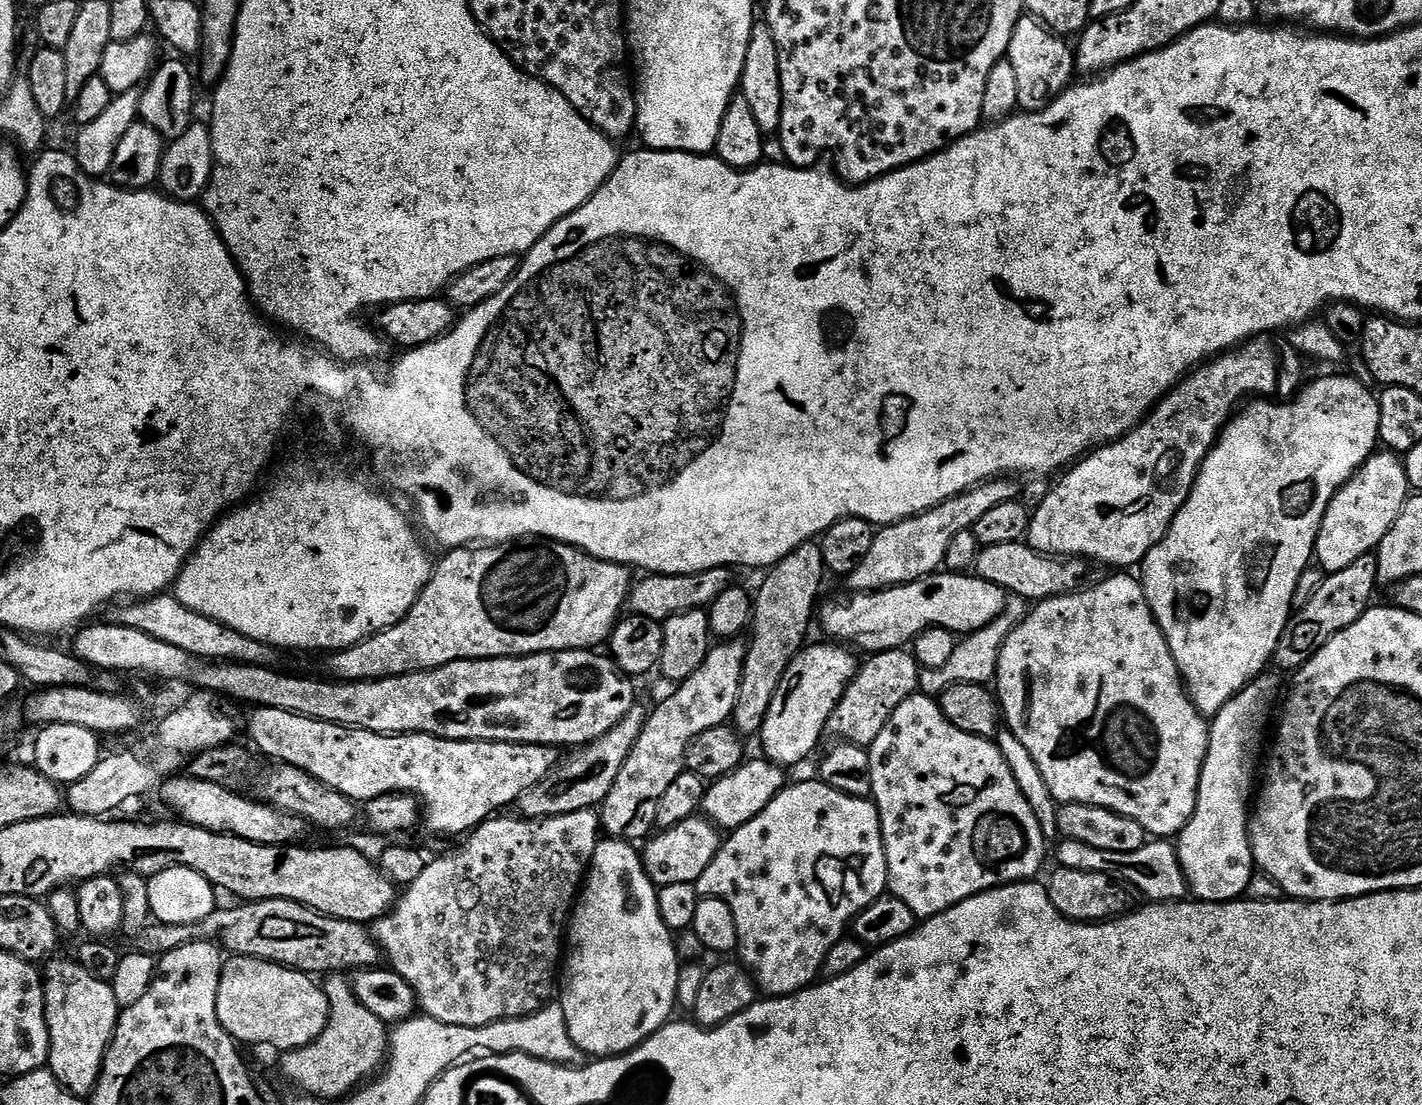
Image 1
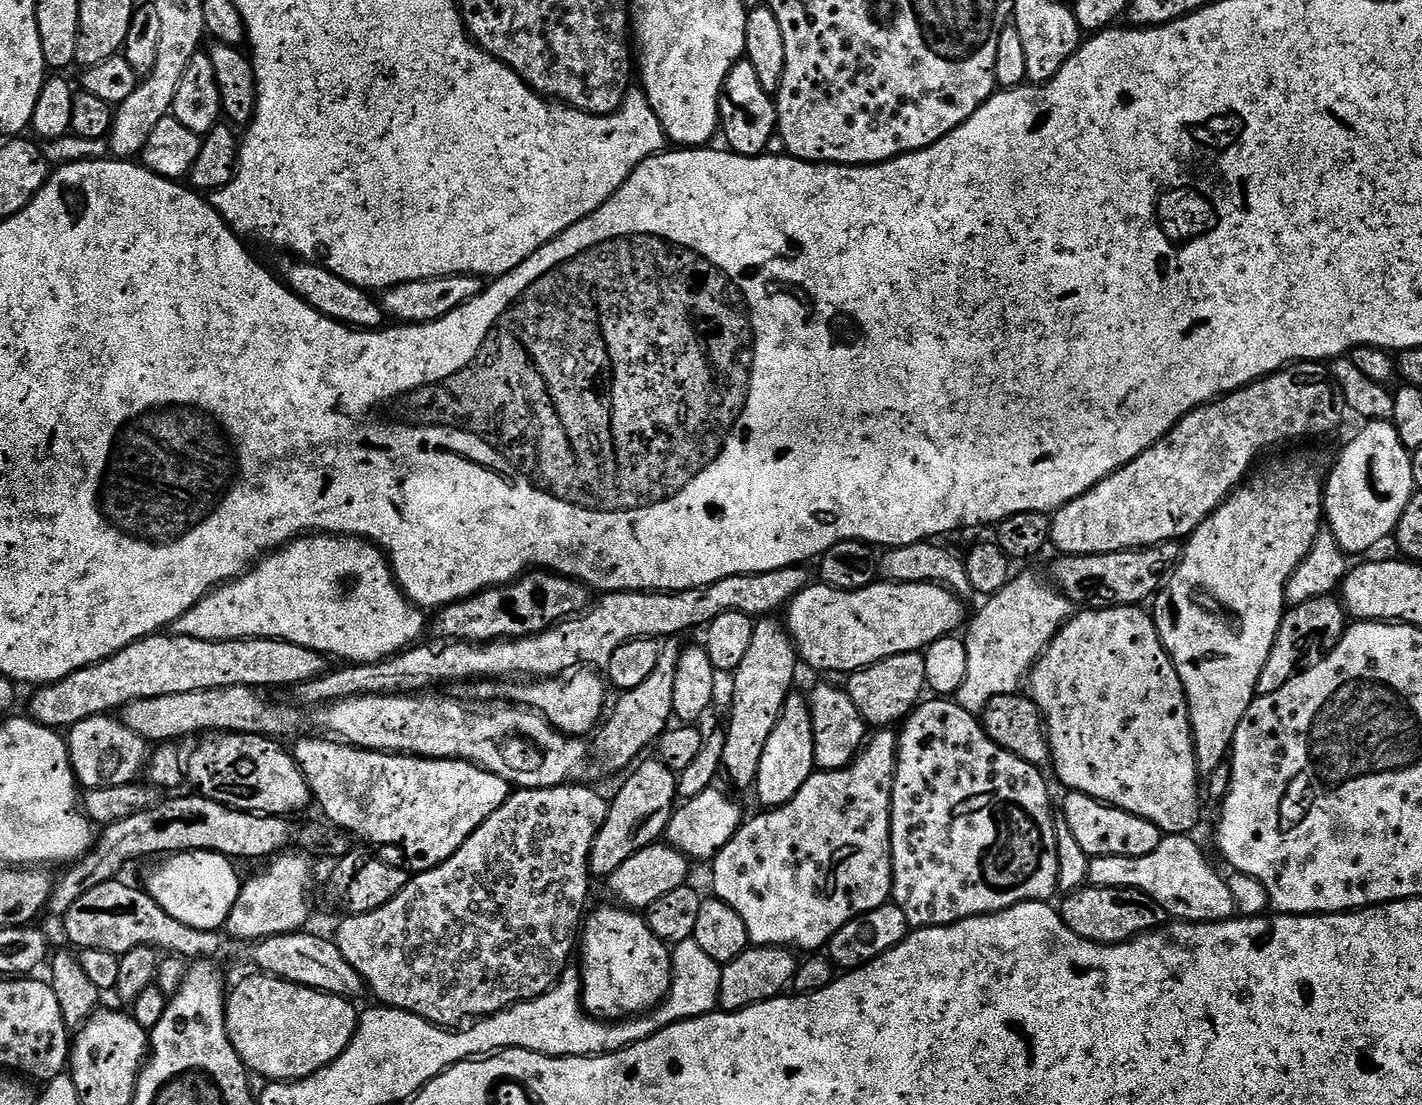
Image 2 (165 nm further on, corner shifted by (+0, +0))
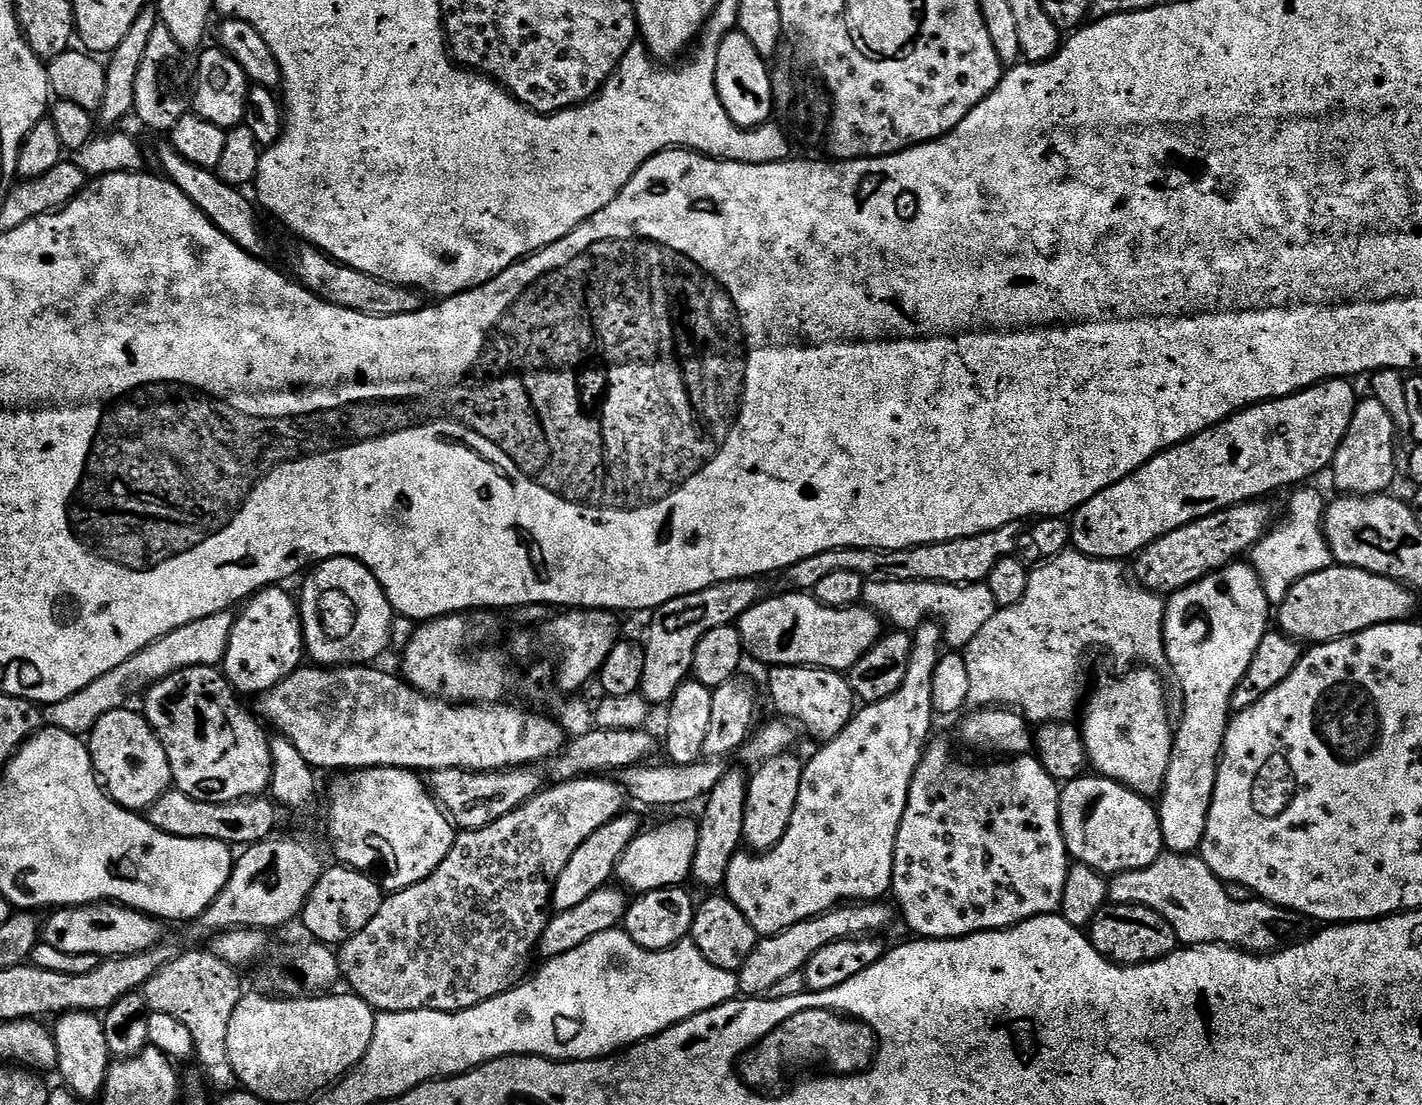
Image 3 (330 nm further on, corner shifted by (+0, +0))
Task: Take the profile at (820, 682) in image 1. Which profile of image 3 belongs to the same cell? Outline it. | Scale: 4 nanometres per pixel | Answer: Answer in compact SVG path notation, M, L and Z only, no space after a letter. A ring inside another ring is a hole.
M796 754L779 756L773 760L763 761L756 773L751 773L746 798L746 822L744 823L744 844L751 851L759 854L768 852L778 846L784 839L790 826L790 818L794 818L794 806L798 802L798 794L802 786L802 774L805 761L799 760Z

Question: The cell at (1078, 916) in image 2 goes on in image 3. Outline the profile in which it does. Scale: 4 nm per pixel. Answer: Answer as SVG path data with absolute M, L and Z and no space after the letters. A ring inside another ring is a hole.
M1109 903L1100 911L1096 923L1091 925L1092 945L1113 964L1148 964L1169 956L1178 947L1176 931L1162 914L1137 904Z

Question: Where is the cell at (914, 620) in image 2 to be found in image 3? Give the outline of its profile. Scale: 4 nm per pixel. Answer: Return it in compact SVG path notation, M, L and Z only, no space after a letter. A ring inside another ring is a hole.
M788 590L785 596L761 599L738 621L740 637L747 655L767 666L802 664L805 668L830 668L847 673L882 635L881 617L870 608L831 608L818 602L815 595Z

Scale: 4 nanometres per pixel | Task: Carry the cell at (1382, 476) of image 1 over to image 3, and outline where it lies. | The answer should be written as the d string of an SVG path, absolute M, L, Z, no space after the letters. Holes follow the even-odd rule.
M1375 398L1367 399L1361 399L1357 403L1352 426L1330 465L1330 472L1336 475L1336 484L1341 488L1339 491L1349 496L1378 496L1387 493L1391 489L1388 487L1396 480L1396 423L1390 416L1390 410L1386 410L1382 402Z

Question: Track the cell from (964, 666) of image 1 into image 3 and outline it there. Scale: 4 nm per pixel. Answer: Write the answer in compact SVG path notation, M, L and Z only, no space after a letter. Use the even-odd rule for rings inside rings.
M1069 550L1058 554L1058 558L1049 560L1031 569L1030 586L1026 592L1026 598L1018 602L1018 606L1000 608L986 626L982 626L982 631L970 642L968 648L963 649L962 655L966 662L966 670L970 673L970 698L968 708L979 710L982 708L1010 708L1020 713L1025 720L1033 725L1054 724L1057 722L1068 722L1073 719L1072 715L1079 713L1082 708L1082 697L1084 692L1084 655L1091 648L1101 648L1104 652L1109 652L1116 660L1136 660L1140 666L1160 666L1166 660L1166 649L1164 647L1164 613L1166 611L1166 600L1159 592L1151 592L1143 584L1137 582L1124 569L1125 565L1118 560L1103 560L1087 556L1075 550Z

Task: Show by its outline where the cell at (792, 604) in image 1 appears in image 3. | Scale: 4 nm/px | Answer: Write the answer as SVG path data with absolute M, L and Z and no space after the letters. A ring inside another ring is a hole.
M729 771L718 782L706 798L704 820L699 821L698 850L692 863L693 881L697 880L704 888L716 890L723 885L730 862L741 851L744 844L744 823L746 822L746 798L748 797L749 777L740 772Z

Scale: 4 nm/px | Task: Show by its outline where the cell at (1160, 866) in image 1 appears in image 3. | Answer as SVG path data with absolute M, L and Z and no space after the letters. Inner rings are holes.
M1165 851L1164 855L1159 856L1149 868L1121 872L1120 875L1111 877L1108 885L1108 899L1114 904L1146 906L1162 914L1162 918L1166 918L1166 922L1174 926L1176 939L1184 946L1229 944L1231 948L1253 954L1271 954L1281 951L1289 942L1299 941L1302 936L1300 931L1303 930L1305 924L1297 913L1290 912L1286 908L1279 908L1276 904L1269 904L1267 900L1253 898L1246 902L1238 902L1229 894L1225 881L1217 878L1214 870L1210 870L1210 866L1206 866L1204 859L1196 854Z

